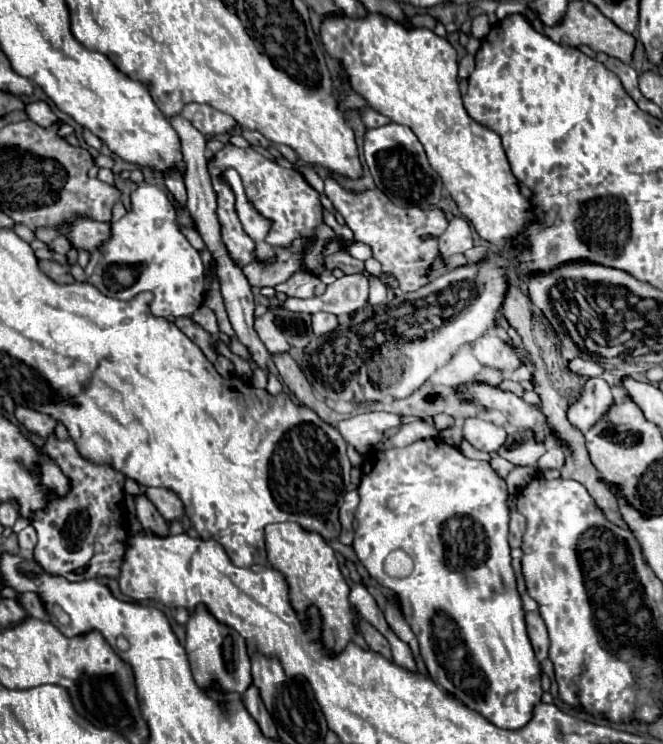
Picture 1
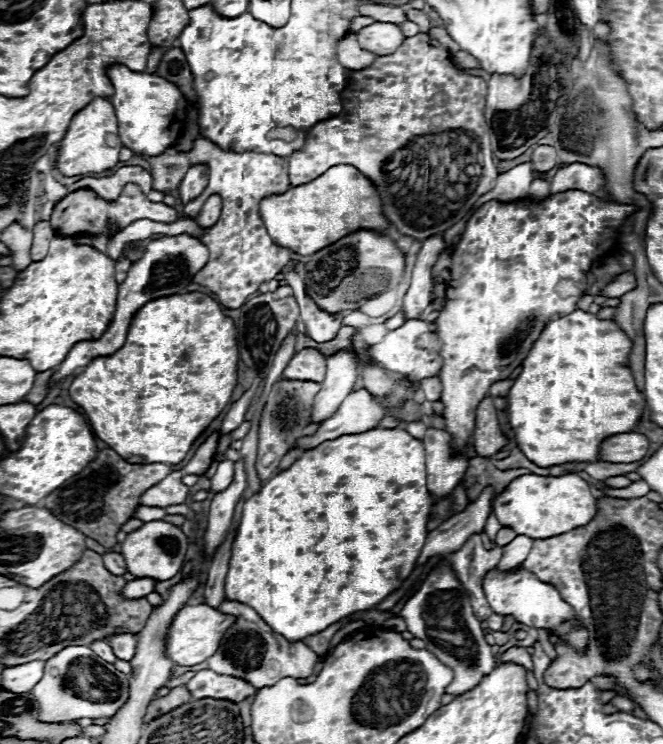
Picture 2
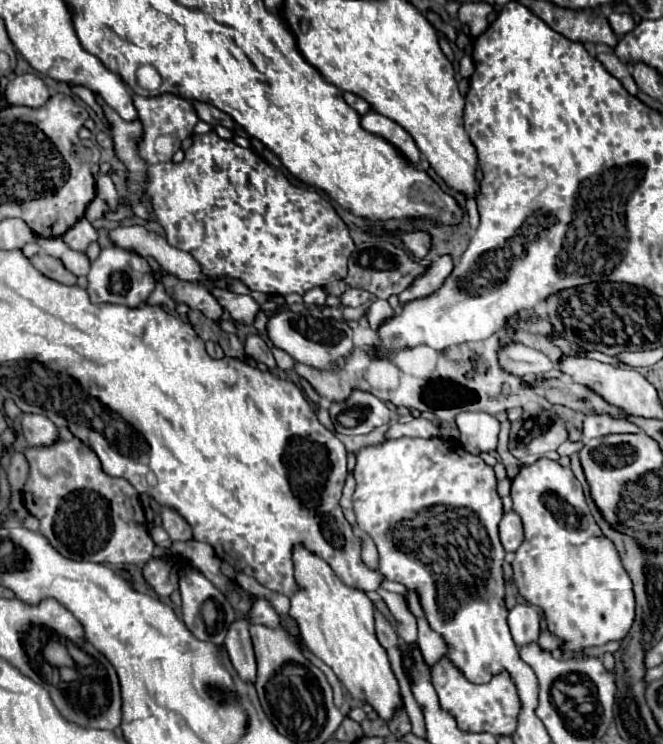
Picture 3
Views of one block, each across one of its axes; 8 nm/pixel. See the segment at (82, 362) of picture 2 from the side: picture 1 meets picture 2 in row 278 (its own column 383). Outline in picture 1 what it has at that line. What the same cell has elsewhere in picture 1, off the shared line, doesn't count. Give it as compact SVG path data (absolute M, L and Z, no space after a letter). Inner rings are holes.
M390 122L386 126L368 128L366 134L364 158L370 174L374 176L376 186L398 206L418 206L432 208L444 194L442 180L438 172L428 164L422 144L416 140L414 132L402 124Z

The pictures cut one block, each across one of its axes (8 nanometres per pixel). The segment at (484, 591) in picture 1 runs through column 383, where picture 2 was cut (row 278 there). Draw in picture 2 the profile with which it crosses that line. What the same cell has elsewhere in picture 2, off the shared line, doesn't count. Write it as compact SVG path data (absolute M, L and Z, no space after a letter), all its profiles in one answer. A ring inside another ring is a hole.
M568 190L550 196L542 204L530 198L518 202L490 200L468 220L458 246L452 248L452 276L446 288L444 308L436 318L438 336L442 340L440 354L444 360L438 374L444 388L440 396L440 402L444 404L442 418L446 424L444 430L452 438L452 448L458 454L466 454L466 446L472 442L476 408L486 398L488 388L498 380L510 378L510 374L526 358L546 322L550 322L556 314L570 314L576 310L578 296L562 298L556 294L556 284L562 278L568 278L578 288L586 290L586 270L596 258L602 258L614 250L618 226L634 210L636 206L600 202L592 194Z

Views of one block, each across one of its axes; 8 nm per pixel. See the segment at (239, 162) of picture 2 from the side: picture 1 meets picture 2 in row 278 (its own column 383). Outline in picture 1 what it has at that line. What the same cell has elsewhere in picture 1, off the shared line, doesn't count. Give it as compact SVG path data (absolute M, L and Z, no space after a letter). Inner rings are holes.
M326 178L324 192L334 208L344 216L346 226L354 232L354 238L372 248L372 256L382 264L382 272L392 274L402 292L414 292L428 282L428 268L438 256L438 236L446 230L446 214L438 208L400 208L384 192L368 190L362 194L346 192L336 180Z

